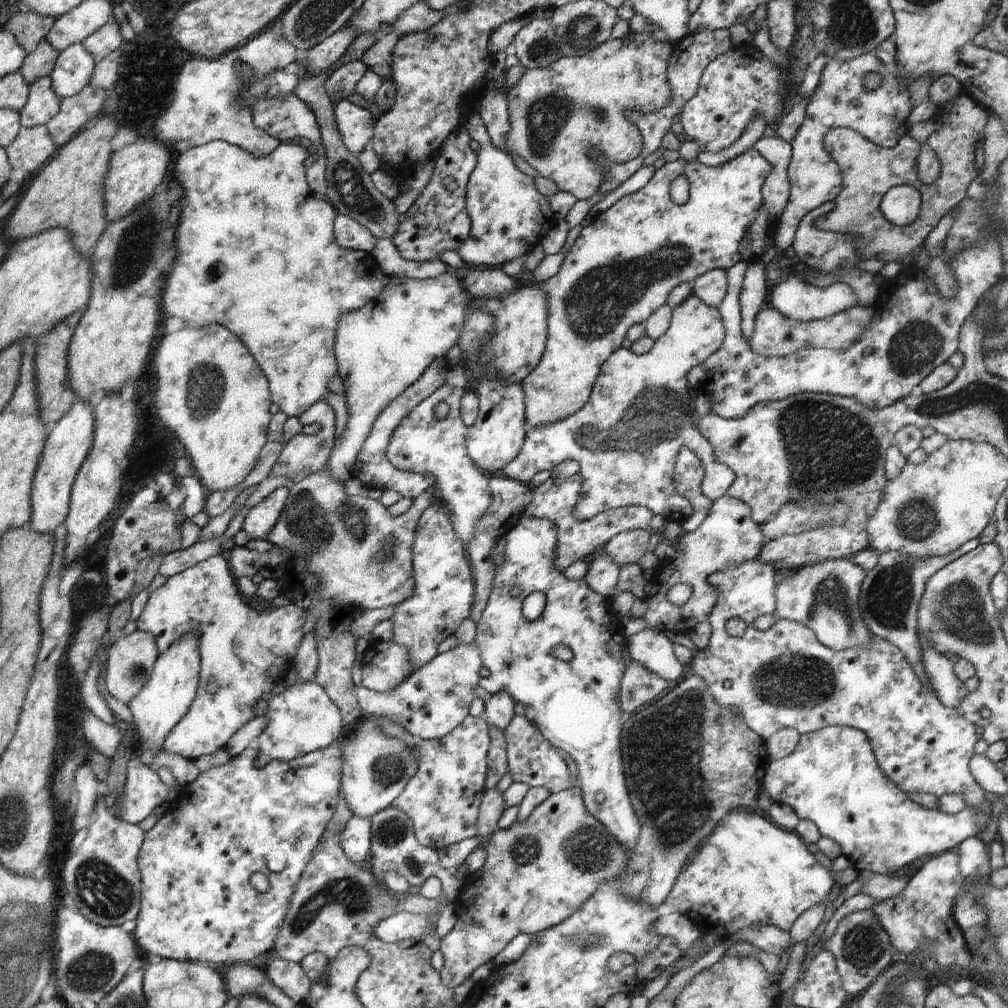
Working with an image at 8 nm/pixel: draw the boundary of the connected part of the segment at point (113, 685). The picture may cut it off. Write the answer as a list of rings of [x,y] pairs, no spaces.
[[[137,630],[129,636],[123,635],[116,640],[108,650],[108,659],[104,668],[106,690],[110,696],[124,704],[130,704],[130,700],[134,700],[136,694],[150,680],[158,655],[156,640],[149,632]]]

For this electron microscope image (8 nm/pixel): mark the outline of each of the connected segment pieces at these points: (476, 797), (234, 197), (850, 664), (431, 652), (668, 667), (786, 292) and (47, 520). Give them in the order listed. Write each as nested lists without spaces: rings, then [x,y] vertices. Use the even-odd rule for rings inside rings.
[[[469,714],[452,732],[438,739],[412,736],[390,718],[374,720],[382,734],[402,740],[416,754],[418,770],[390,806],[402,810],[412,819],[418,842],[442,853],[446,846],[478,835],[476,822],[486,789],[487,754],[492,737],[487,720]]]
[[[210,141],[206,144],[189,148],[178,156],[173,170],[174,179],[170,184],[178,184],[182,189],[180,200],[181,212],[178,218],[178,228],[174,236],[176,256],[174,266],[166,274],[165,286],[162,290],[160,308],[165,317],[178,317],[184,320],[184,329],[206,328],[215,322],[228,328],[238,340],[246,345],[258,366],[262,369],[271,394],[271,401],[285,412],[288,417],[299,417],[307,408],[324,401],[328,394],[330,378],[337,376],[336,356],[334,356],[334,338],[338,320],[344,312],[360,310],[364,305],[380,296],[384,287],[394,279],[385,275],[378,266],[371,253],[354,249],[340,248],[334,236],[335,218],[338,213],[325,197],[315,195],[306,182],[306,152],[309,150],[304,145],[281,143],[268,156],[255,157],[246,150],[232,146],[226,141]]]
[[[757,558],[709,576],[710,584],[718,588],[716,606],[707,620],[713,633],[708,646],[694,652],[690,667],[694,670],[694,675],[698,674],[706,682],[714,700],[724,708],[738,708],[744,722],[765,741],[778,730],[787,728],[800,734],[816,732],[828,725],[861,730],[866,733],[872,745],[880,770],[902,792],[907,795],[928,793],[937,797],[956,794],[962,796],[966,806],[976,808],[976,814],[978,808],[986,804],[992,809],[992,803],[985,798],[986,791],[970,774],[970,759],[975,754],[974,745],[980,738],[976,726],[958,710],[944,706],[918,680],[910,662],[896,646],[873,635],[872,642],[864,648],[833,651],[822,646],[806,625],[788,619],[778,619],[764,631],[754,628],[754,620],[758,616],[775,614],[774,588],[780,574],[773,565],[764,564]],[[734,615],[739,615],[748,625],[742,637],[734,637],[726,632],[726,622]]]
[[[433,505],[426,508],[418,520],[411,551],[414,568],[414,594],[408,600],[404,600],[402,604],[393,606],[394,614],[390,620],[394,624],[392,640],[406,648],[406,652],[410,656],[410,666],[416,671],[438,656],[437,648],[440,642],[453,635],[462,620],[470,616],[474,600],[474,583],[467,550],[462,546],[458,534],[454,532],[450,515],[437,510]]]
[[[647,628],[628,637],[626,653],[629,659],[654,672],[662,680],[672,682],[687,669],[676,658],[673,644],[667,632]]]
[[[793,274],[784,282],[777,284],[772,292],[772,306],[786,318],[800,322],[822,320],[856,305],[858,305],[856,294],[846,283],[836,282],[828,287],[814,286]]]
[[[78,401],[55,425],[49,427],[46,444],[38,461],[32,492],[30,492],[30,528],[38,534],[50,534],[65,522],[69,511],[70,496],[78,470],[90,454],[94,442],[93,410],[87,402]]]

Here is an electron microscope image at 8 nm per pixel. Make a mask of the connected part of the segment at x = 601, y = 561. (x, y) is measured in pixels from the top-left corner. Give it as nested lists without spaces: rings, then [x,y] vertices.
[[[596,553],[588,561],[588,574],[583,578],[590,590],[605,597],[612,597],[617,593],[618,572],[620,566],[606,553]]]

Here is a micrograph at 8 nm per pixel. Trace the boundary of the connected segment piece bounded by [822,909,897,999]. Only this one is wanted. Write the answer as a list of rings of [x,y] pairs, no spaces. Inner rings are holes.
[[[868,909],[844,916],[834,934],[825,940],[822,950],[828,950],[835,958],[838,974],[842,978],[842,988],[849,999],[860,994],[862,990],[865,991],[897,957],[890,937],[882,928],[878,916],[874,916]]]

